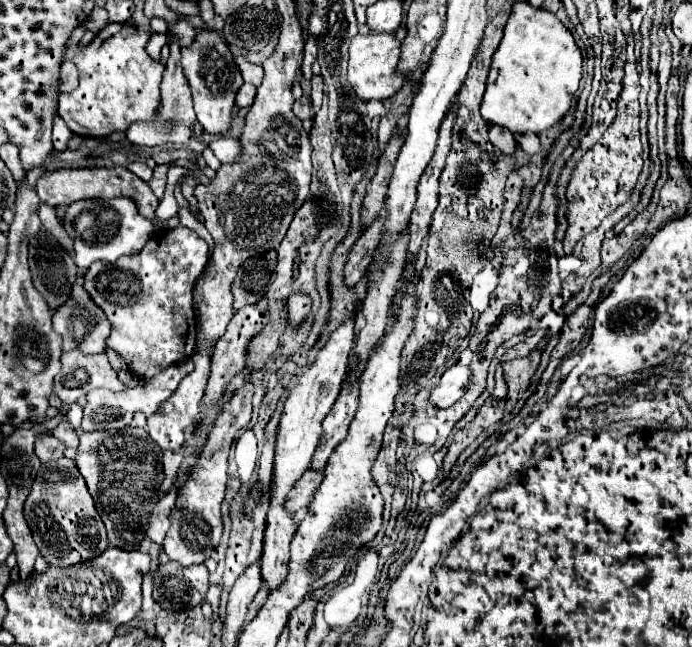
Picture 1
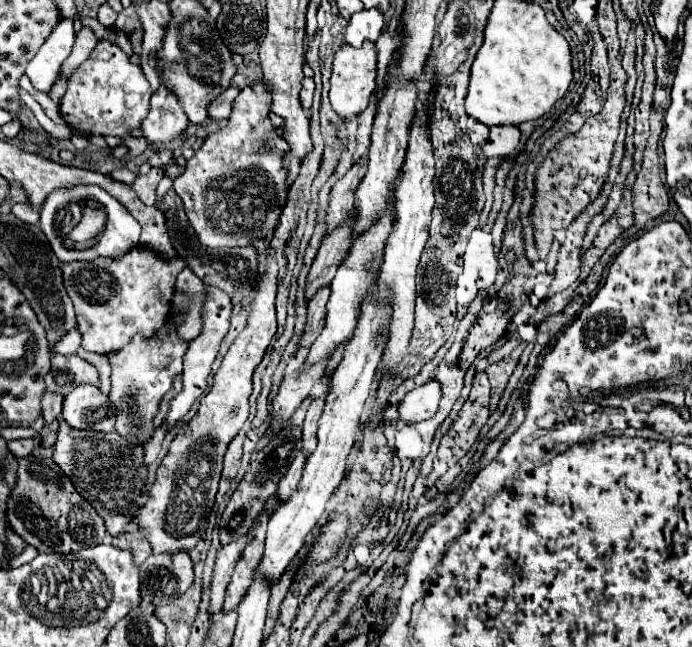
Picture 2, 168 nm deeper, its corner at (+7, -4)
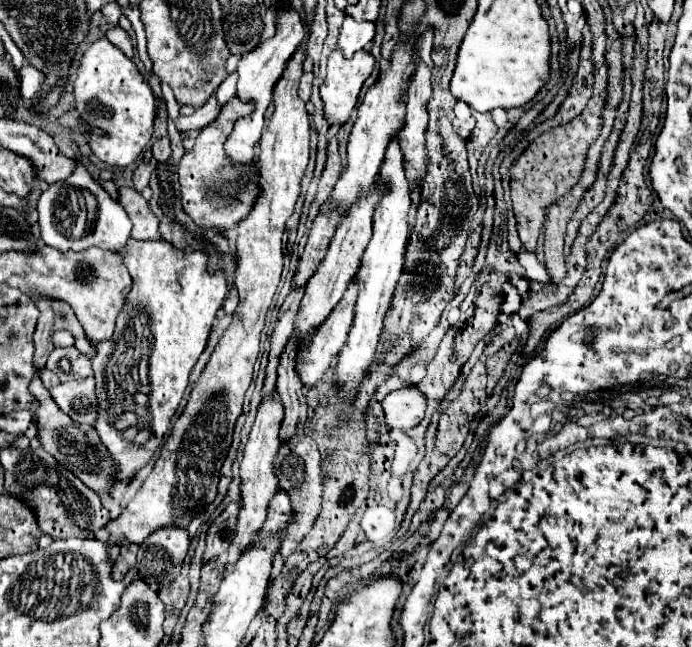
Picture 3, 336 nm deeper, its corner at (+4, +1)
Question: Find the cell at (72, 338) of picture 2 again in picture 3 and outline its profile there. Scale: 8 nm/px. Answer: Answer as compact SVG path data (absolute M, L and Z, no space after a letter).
M55 331L51 339L53 339L53 345L55 345L55 347L69 347L69 345L73 345L73 341L75 341L69 331Z

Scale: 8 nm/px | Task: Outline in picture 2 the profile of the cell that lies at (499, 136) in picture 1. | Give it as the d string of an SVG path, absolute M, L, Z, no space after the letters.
M476 122L474 126L470 126L468 134L470 134L470 140L472 140L474 144L484 144L484 142L488 142L490 128L484 126L484 124L480 124L480 122Z

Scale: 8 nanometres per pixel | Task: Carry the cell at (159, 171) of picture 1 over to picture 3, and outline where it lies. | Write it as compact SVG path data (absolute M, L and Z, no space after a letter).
M147 161L147 163L139 163L137 169L133 171L133 183L135 183L135 189L141 191L147 187L149 183L149 177L151 177L151 171L155 169L155 161Z

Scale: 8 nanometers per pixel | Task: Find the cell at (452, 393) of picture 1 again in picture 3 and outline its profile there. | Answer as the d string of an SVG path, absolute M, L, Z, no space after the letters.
M405 387L391 391L383 399L385 425L389 429L411 429L417 427L425 415L425 397L417 387Z

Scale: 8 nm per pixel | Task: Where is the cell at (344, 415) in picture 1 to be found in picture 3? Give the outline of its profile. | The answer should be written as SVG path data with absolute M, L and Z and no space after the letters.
M279 491L269 503L267 525L263 525L261 533L279 533L279 529L283 529L283 525L287 525L289 519L291 519L291 501L287 493Z

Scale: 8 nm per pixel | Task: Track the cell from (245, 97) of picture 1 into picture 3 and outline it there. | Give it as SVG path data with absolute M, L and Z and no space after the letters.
M211 97L203 107L195 109L193 115L179 115L175 119L175 125L179 131L187 131L187 129L203 129L207 127L211 121L215 121L215 117L219 115L221 107L217 105L217 99Z

